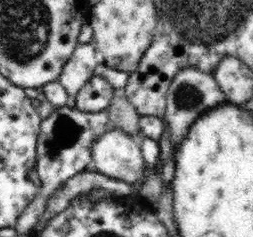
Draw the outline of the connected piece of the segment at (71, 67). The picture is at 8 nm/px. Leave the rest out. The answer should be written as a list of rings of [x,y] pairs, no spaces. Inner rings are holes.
[[[93,42],[78,43],[72,56],[62,68],[59,81],[69,94],[71,101],[74,100],[78,90],[84,86],[90,77],[94,75],[99,61],[98,52],[95,50]]]

